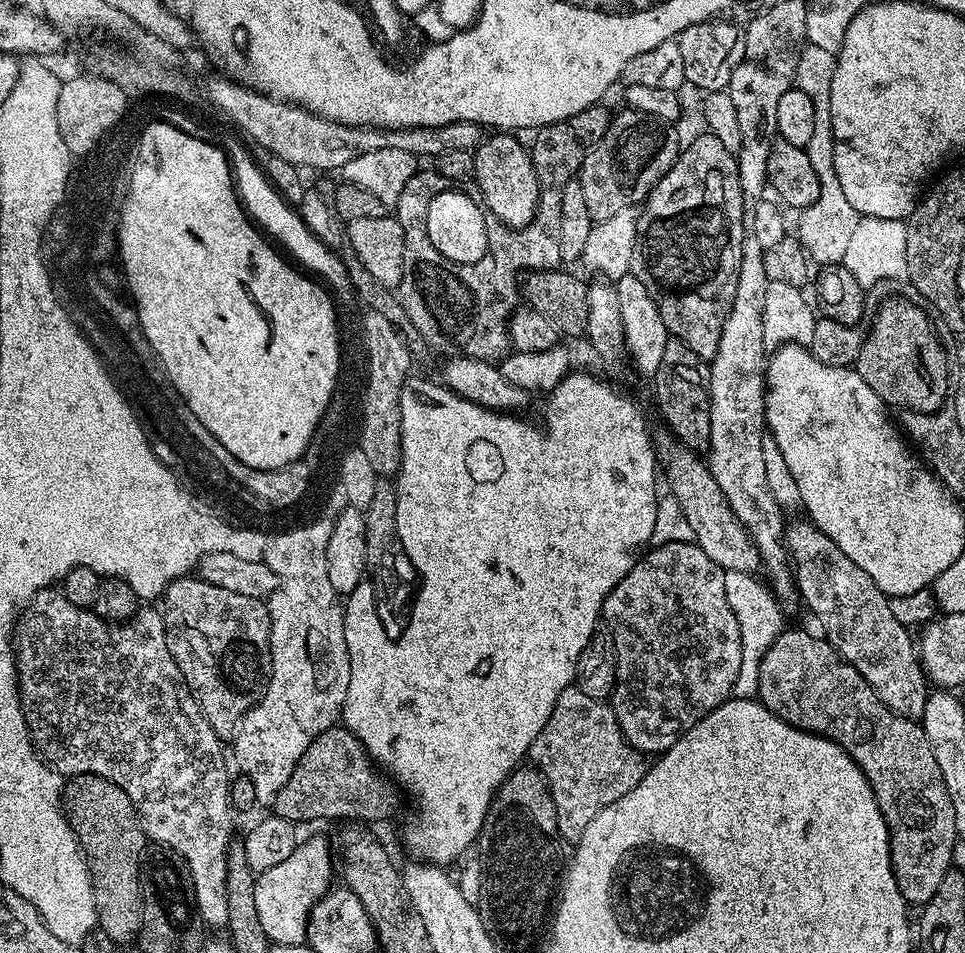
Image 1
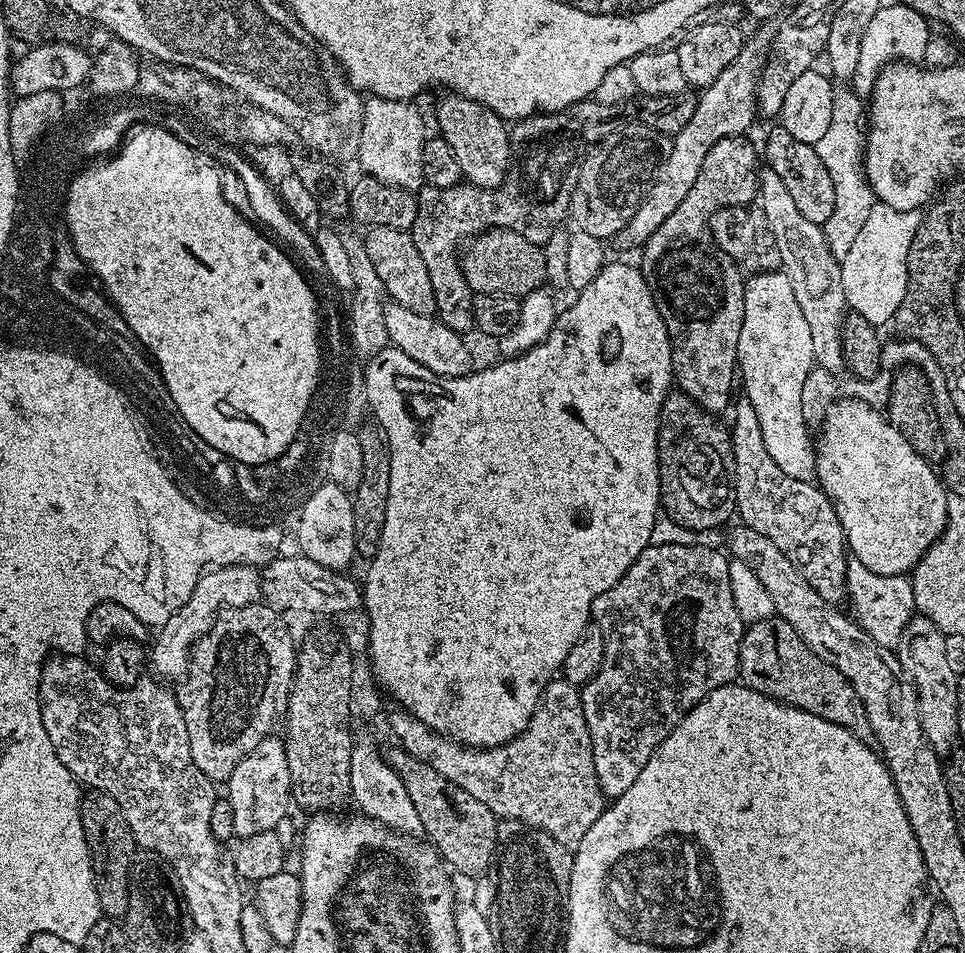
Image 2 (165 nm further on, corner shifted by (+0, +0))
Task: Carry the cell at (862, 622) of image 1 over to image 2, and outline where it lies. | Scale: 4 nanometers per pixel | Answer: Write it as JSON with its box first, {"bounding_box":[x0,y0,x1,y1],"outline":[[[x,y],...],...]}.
{"bounding_box":[731,395,850,601],"outline":[[[741,395],[731,405],[731,416],[736,459],[736,511],[739,519],[744,519],[741,520],[743,527],[758,530],[762,538],[770,538],[824,600],[843,601],[850,553],[844,542],[842,522],[838,522],[838,514],[828,495],[811,480],[790,478],[790,474],[785,474],[774,463],[766,450],[766,442],[762,442],[762,426],[748,396]]]}

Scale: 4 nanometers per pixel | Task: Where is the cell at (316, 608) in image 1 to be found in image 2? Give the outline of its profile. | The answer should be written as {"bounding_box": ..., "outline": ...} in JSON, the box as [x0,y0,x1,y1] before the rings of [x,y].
{"bounding_box":[226,739,292,838],"outline":[[[276,739],[263,740],[249,756],[242,758],[242,762],[238,762],[238,766],[234,766],[234,770],[228,775],[226,798],[230,802],[230,810],[234,810],[234,833],[237,837],[243,838],[279,829],[280,819],[288,812],[288,804],[290,808],[292,779],[290,778],[287,747],[283,739]]]}

